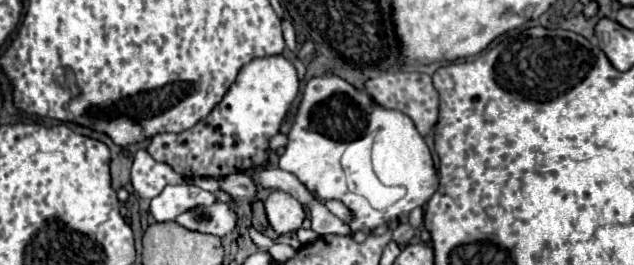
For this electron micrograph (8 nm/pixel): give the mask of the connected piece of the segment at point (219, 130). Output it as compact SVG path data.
M284 56L256 58L242 66L236 82L228 88L222 102L192 128L180 134L156 134L146 152L158 162L166 162L184 178L226 178L250 168L268 166L268 142L280 132L280 124L298 94L298 76Z

